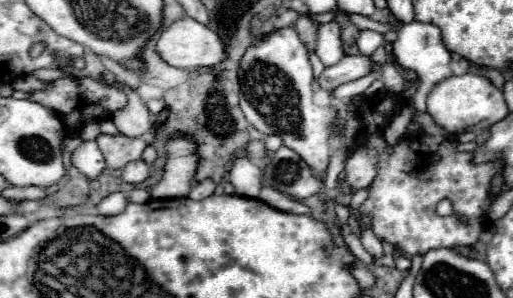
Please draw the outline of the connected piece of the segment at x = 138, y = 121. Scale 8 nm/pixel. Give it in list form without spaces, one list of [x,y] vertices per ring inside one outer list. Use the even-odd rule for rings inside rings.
[[[127,89],[127,95],[129,95],[129,105],[123,111],[113,113],[111,119],[125,137],[141,137],[141,135],[149,133],[149,129],[153,125],[151,113],[133,89]]]

